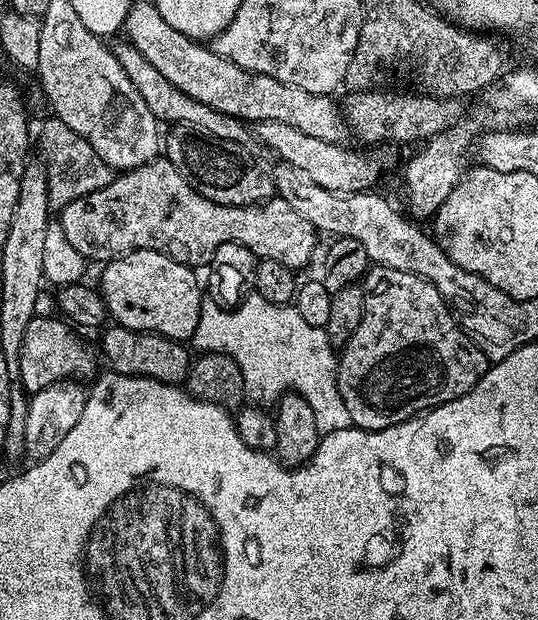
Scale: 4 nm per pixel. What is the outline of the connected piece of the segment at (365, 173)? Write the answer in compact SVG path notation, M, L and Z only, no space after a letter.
M262 121L254 128L254 136L257 136L274 155L283 163L294 166L302 170L305 174L310 174L318 186L326 190L334 190L342 194L352 192L367 192L373 187L376 180L376 164L372 160L367 160L364 156L359 156L352 148L346 148L343 143L332 143L323 141L322 138L311 137L303 133L302 130L294 129L283 122Z

